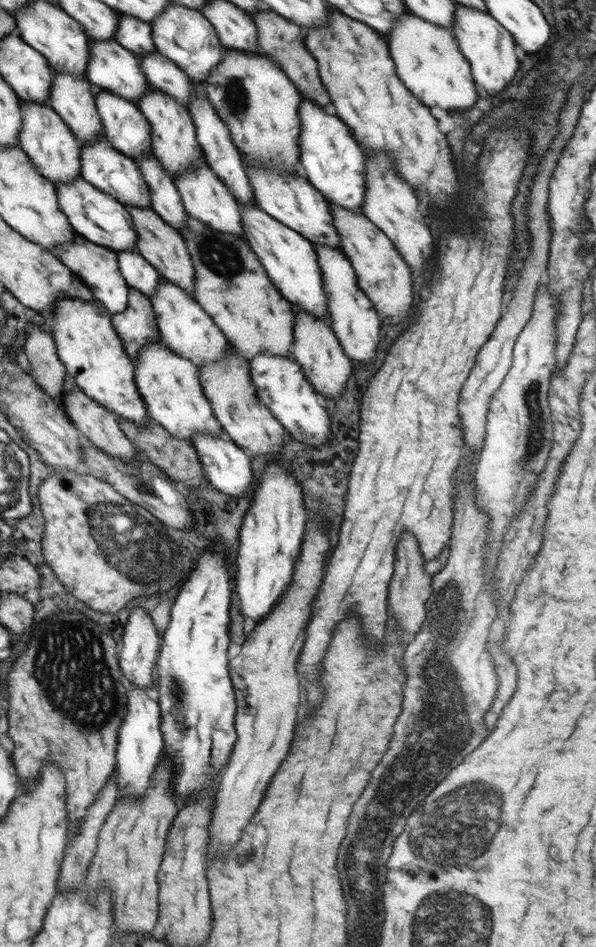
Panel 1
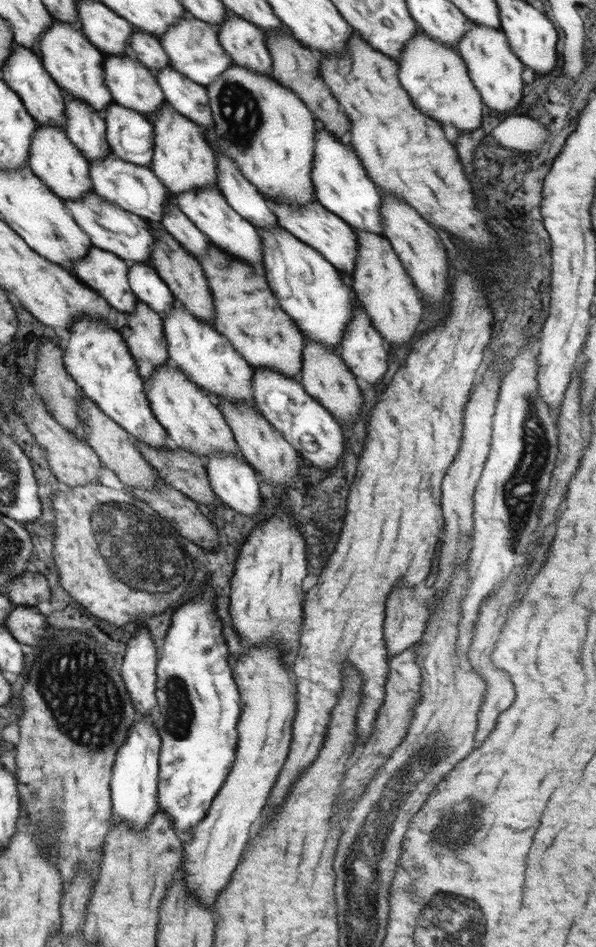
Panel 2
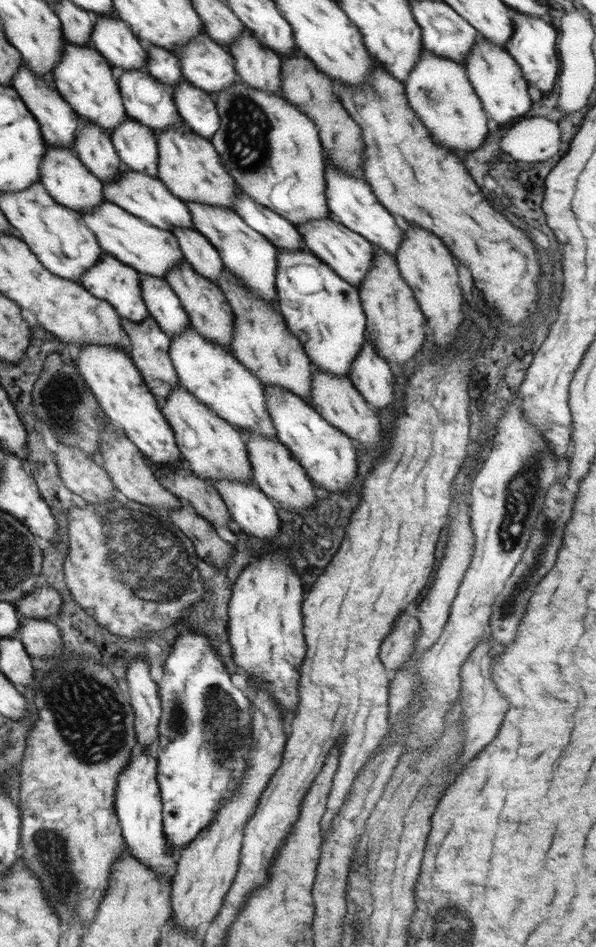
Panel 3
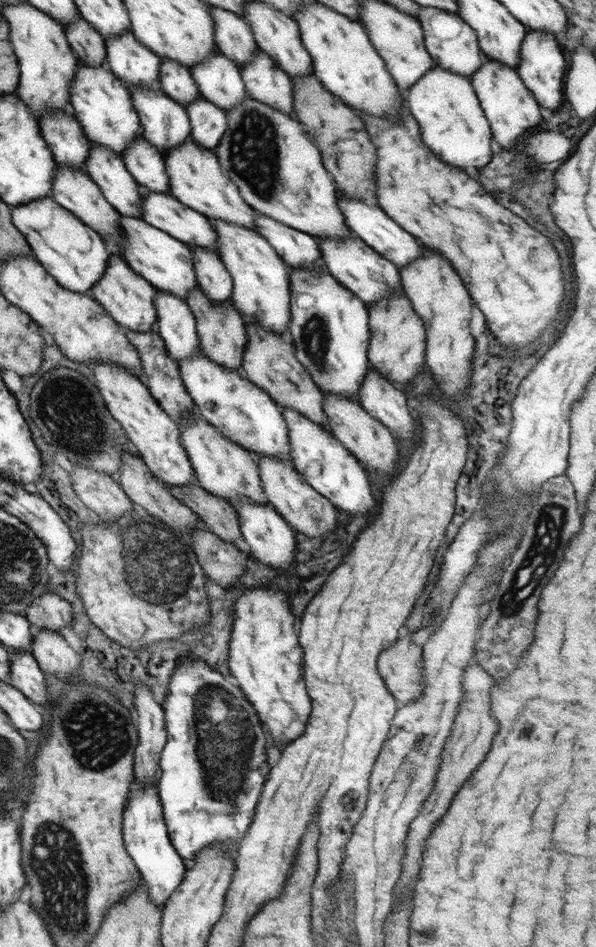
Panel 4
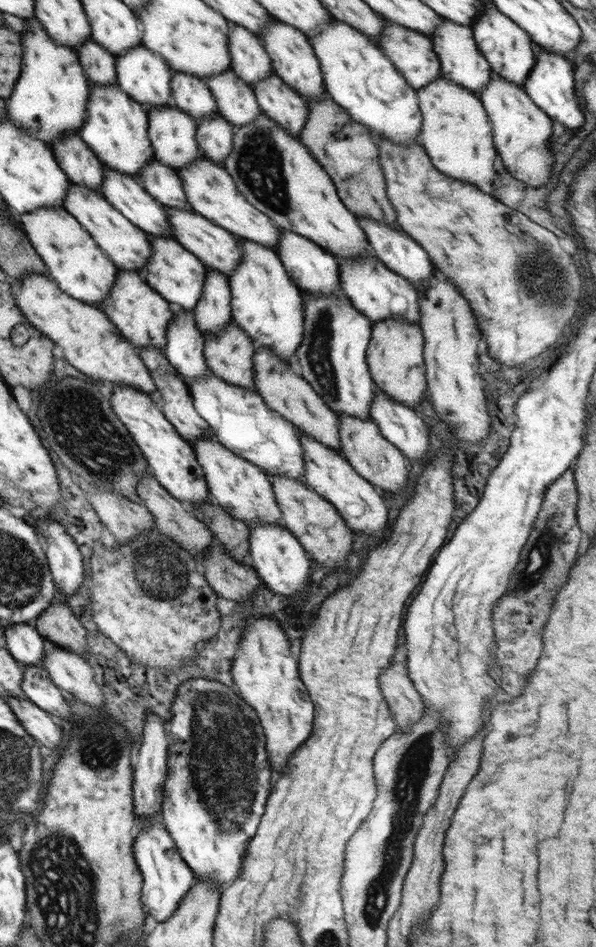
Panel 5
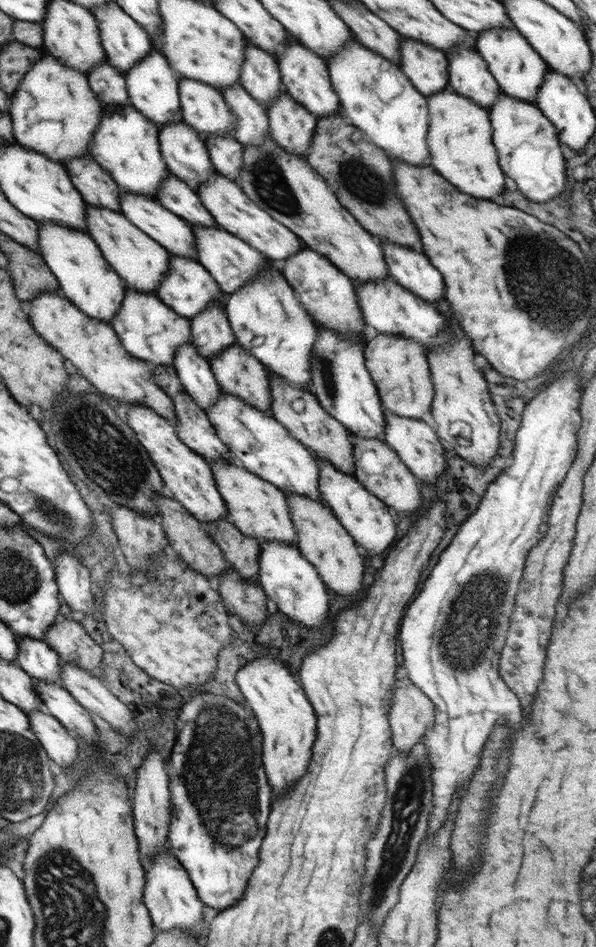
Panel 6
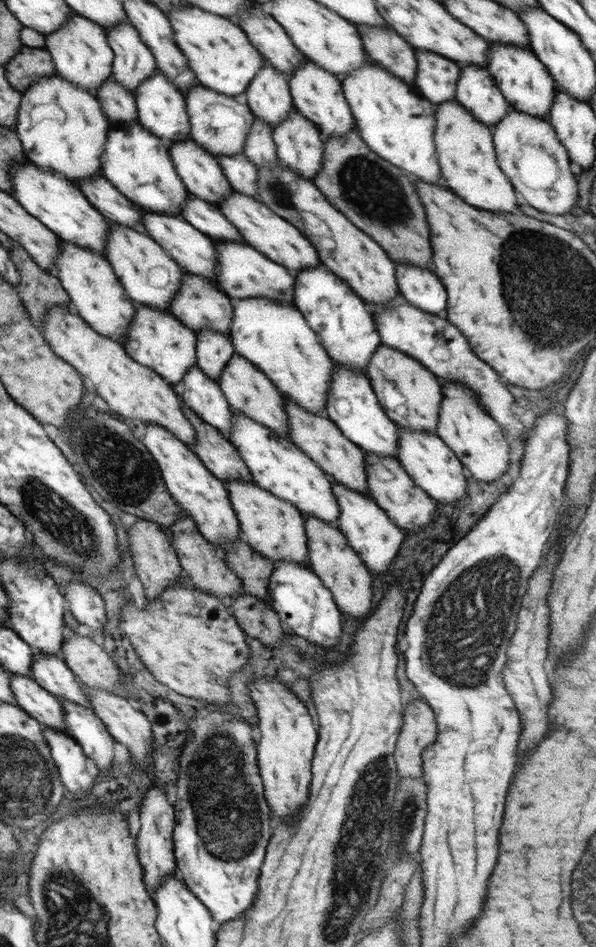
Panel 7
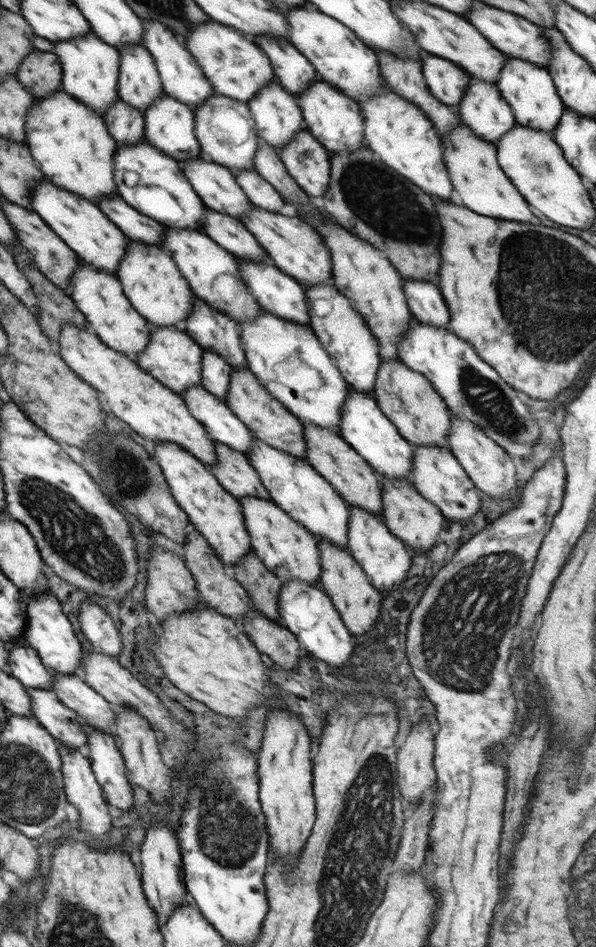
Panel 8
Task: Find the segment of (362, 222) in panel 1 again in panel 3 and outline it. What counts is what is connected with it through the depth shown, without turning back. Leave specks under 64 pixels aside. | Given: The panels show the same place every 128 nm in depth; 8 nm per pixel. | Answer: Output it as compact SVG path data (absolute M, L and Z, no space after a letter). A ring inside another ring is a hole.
M374 245L374 258L372 259L374 259L372 268L366 272L366 278L360 280L362 284L358 286L359 297L366 315L367 336L370 338L370 342L374 344L378 356L384 359L388 365L395 369L400 369L422 350L422 344L426 340L424 328L426 328L427 320L422 310L420 310L416 298L414 298L412 288L402 278L396 258L390 256L390 254L386 254L384 248Z

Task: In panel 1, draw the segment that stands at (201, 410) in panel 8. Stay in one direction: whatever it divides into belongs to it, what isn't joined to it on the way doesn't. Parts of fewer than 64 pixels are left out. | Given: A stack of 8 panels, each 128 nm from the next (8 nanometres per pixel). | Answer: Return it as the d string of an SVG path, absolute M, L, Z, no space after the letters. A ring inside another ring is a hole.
M137 251L116 253L120 272L128 286L140 290L144 296L152 296L160 284L161 274Z

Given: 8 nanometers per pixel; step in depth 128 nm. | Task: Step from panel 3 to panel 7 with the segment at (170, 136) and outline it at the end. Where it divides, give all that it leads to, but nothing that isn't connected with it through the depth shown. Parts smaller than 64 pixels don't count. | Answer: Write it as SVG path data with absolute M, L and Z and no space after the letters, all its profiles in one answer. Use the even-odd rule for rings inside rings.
M232 190L216 206L218 206L222 215L240 231L240 235L244 237L244 243L253 246L258 252L272 259L272 262L284 266L291 273L296 274L302 272L302 270L310 270L310 268L318 268L322 265L322 261L318 257L318 251L316 251L316 247L312 245L310 239L296 226L272 212L259 200Z

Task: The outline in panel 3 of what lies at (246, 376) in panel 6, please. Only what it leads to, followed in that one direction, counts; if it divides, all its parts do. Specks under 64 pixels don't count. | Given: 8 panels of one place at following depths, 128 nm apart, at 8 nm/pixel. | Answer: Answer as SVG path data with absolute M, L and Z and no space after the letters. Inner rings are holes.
M185 258L182 262L168 270L165 279L172 290L178 295L180 302L188 313L191 327L199 331L204 338L208 338L210 342L224 346L224 350L232 351L232 334L235 328L235 314L232 311L232 305L228 302L227 295L223 293L219 285L210 282L208 278L204 278L202 274L190 266Z

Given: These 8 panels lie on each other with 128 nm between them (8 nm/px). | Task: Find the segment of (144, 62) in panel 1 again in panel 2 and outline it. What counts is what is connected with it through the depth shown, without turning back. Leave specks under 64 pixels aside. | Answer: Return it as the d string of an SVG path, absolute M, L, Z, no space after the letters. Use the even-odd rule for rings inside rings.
M171 66L154 72L166 102L180 114L199 124L204 130L213 128L214 117L205 86L196 84Z

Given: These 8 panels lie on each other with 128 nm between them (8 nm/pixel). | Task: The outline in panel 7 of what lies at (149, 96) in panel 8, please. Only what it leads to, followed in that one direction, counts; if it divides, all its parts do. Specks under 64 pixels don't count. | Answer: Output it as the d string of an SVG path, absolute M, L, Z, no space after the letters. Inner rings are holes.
M130 22L110 28L106 33L108 45L115 51L112 77L134 95L140 84L156 73L155 55Z

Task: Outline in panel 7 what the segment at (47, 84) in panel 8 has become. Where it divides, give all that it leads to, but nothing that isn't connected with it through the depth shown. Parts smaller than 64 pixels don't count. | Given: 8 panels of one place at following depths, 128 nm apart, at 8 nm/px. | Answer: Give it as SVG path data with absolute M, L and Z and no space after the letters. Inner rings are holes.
M24 45L4 68L10 85L21 93L28 90L38 78L57 74L52 55L45 48L37 49Z

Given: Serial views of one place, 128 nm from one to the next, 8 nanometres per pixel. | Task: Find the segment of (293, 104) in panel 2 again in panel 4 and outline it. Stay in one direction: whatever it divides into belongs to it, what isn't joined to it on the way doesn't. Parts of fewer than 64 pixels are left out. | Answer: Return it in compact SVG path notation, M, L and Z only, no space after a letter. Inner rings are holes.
M246 96L242 104L225 112L228 117L228 128L224 130L214 153L218 156L224 172L239 187L239 193L256 211L282 222L284 226L306 232L311 237L344 240L354 235L346 225L344 213L338 207L337 185L323 165L320 149L312 142L312 138L308 136L299 120L294 120L284 112L254 100L252 96Z

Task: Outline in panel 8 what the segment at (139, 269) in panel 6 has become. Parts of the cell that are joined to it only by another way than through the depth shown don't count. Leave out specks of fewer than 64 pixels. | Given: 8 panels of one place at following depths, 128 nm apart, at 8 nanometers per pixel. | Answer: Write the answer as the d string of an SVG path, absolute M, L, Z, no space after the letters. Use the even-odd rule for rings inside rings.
M128 239L128 249L120 262L116 276L122 281L123 290L134 307L150 325L182 327L184 320L192 313L195 293L184 278L174 258L164 247L154 244L140 244Z

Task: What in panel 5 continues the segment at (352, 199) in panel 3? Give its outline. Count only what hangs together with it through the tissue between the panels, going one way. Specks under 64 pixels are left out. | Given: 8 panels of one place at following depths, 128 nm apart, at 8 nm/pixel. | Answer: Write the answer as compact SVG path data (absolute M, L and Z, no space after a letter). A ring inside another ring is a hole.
M358 217L358 225L364 229L366 237L368 237L368 244L376 258L384 263L384 266L396 274L400 274L402 278L409 280L411 283L417 285L418 282L426 282L434 276L434 266L430 260L429 254L422 248L414 239L412 239L404 231L396 230L370 220L370 218Z

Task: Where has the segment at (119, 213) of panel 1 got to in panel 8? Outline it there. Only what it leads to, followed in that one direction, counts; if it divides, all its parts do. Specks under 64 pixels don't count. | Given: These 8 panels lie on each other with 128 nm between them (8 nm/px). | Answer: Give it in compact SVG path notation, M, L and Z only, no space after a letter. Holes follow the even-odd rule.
M195 296L192 313L182 327L201 347L216 350L233 371L249 369L239 326L228 314L214 310Z

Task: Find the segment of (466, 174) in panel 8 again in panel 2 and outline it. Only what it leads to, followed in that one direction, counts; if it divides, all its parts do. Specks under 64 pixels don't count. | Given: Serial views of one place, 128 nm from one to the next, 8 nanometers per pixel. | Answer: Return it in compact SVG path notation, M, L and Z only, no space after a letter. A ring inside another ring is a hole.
M417 31L402 50L397 63L398 78L422 114L440 125L454 124L459 132L474 132L482 124L482 97L468 74L464 59L455 48L432 40L426 32Z

